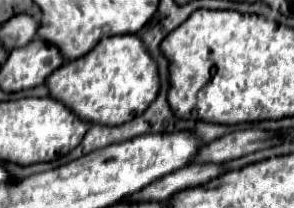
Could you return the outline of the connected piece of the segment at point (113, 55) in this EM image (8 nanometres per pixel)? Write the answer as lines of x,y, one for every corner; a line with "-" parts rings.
136,34
102,38
88,54
54,70
44,84
48,86
50,98
58,98
66,108
72,108
80,120
106,126
118,126
120,122
128,122
128,118
142,114
160,88
156,62

